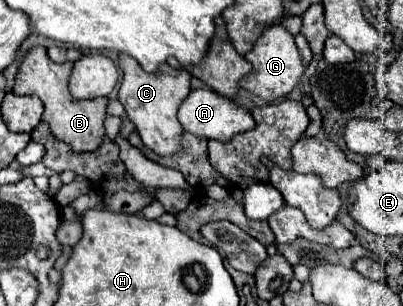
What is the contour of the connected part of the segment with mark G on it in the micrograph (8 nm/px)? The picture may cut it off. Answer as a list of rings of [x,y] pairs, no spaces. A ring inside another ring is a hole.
[[[271,25],[267,27],[259,41],[253,45],[253,49],[245,55],[245,59],[251,63],[253,71],[241,79],[241,87],[261,99],[265,99],[267,103],[273,103],[275,99],[281,99],[285,95],[291,93],[291,89],[295,89],[305,73],[305,67],[301,63],[301,55],[299,49],[295,45],[293,35],[283,29],[281,25]]]

